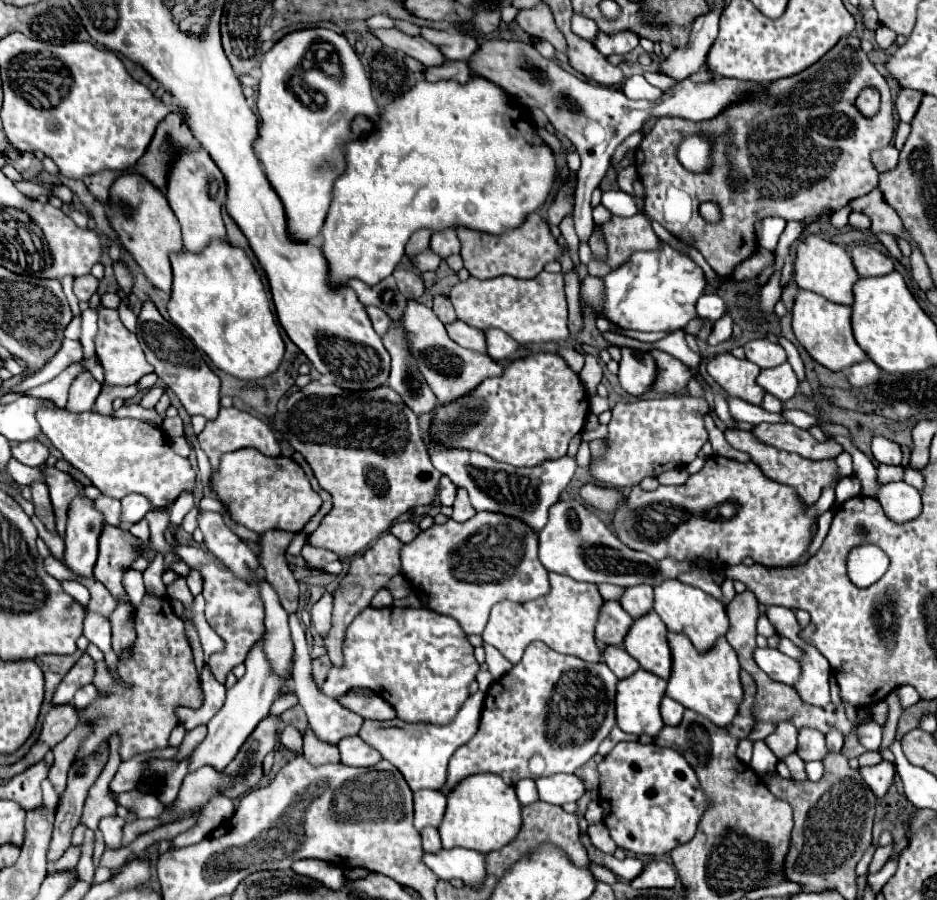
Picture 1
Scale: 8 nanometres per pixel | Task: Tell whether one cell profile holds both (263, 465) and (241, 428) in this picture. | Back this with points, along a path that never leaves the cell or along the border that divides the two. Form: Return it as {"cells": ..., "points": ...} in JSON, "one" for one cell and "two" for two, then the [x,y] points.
{"cells":"two","points":[[214,469],[218,468],[219,460],[223,454],[243,449],[244,447],[253,447],[264,455],[271,456],[271,458],[277,458],[281,454]]}

